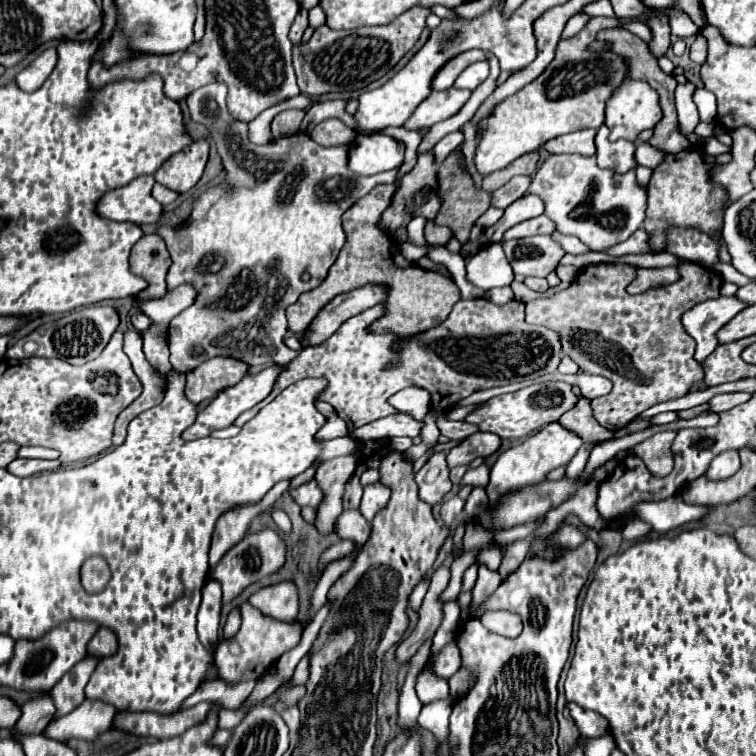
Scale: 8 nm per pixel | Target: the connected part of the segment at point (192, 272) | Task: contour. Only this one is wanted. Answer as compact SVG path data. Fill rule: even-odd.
M204 88L188 96L190 118L196 122L206 122L210 136L216 140L218 154L226 166L226 178L200 194L194 204L188 220L176 226L170 232L162 232L162 226L156 228L156 234L168 246L172 256L172 266L168 270L168 288L190 282L194 284L198 296L196 302L182 310L170 322L168 346L170 362L176 372L190 372L208 358L214 356L232 356L242 358L250 366L270 366L270 364L288 364L286 344L282 344L288 324L284 310L294 304L302 292L308 292L320 286L338 258L346 236L342 230L342 214L366 196L378 184L392 184L396 172L384 172L382 176L356 176L348 170L348 144L324 148L316 144L306 132L284 136L272 140L264 146L250 144L242 136L228 136L228 116L226 100L206 100Z

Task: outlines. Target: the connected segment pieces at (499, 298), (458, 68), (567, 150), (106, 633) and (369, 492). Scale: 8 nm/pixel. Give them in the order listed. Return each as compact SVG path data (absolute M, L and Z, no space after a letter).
M504 286L504 288L492 288L486 292L486 298L490 298L492 302L498 302L498 304L506 304L514 298L512 294L512 288L510 286Z
M468 50L466 54L458 54L458 58L452 58L446 66L442 66L438 78L434 78L434 90L448 90L458 74L478 60L482 60L482 50Z
M578 130L564 136L558 136L544 144L550 154L580 154L580 156L594 156L596 130Z
M100 628L88 644L88 656L112 656L118 650L116 634L108 628Z
M368 484L364 486L364 496L360 502L360 512L362 516L372 522L372 518L376 516L378 510L382 510L386 506L386 502L390 500L390 488L384 484Z

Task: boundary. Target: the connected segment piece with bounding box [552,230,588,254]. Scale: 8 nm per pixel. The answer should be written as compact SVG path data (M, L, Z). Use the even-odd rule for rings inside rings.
M556 230L556 232L552 234L552 238L554 238L556 242L560 242L562 248L564 248L568 254L584 254L584 252L588 252L586 246L582 246L582 244L578 242L578 238L574 238L574 236L566 236L566 234L560 234L560 232Z

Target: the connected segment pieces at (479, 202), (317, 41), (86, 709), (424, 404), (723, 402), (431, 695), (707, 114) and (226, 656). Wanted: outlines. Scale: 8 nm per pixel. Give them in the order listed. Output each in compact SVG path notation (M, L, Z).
M458 146L458 150L454 150L440 166L440 174L438 174L438 184L440 184L440 194L444 200L444 208L440 210L440 214L436 216L438 224L450 226L454 236L464 244L470 236L472 226L476 224L476 220L490 208L490 196L492 192L486 190L476 190L474 188L474 180L472 174L468 170L460 168L460 156L462 156L462 146Z
M414 6L384 26L366 26L358 30L332 30L326 24L318 26L308 42L300 42L292 50L300 90L310 96L352 92L382 78L416 44L422 28L426 26L428 14L428 8Z
M84 700L76 710L66 716L52 720L44 728L46 738L54 740L70 740L70 738L84 738L94 740L98 734L112 728L112 718L118 710L102 700Z
M410 386L410 388L404 388L398 394L390 396L388 402L396 410L410 414L414 420L424 422L424 416L428 414L428 406L430 406L430 394L424 388Z
M734 392L734 394L718 394L714 396L708 404L710 404L710 410L712 412L726 412L738 404L744 404L748 402L752 396L746 394L746 392Z
M424 666L424 670L420 671L418 682L416 682L416 692L422 704L450 696L448 682L442 682L442 678L434 678L434 672L428 666Z
M698 88L694 94L694 102L700 112L700 120L714 122L716 120L716 96L712 92L706 92L704 88Z
M248 602L240 604L240 616L242 624L234 638L224 640L214 650L214 664L218 668L218 674L226 682L242 682L242 680L258 680L262 674L268 672L268 668L288 650L292 650L302 636L302 626L298 622L284 624L274 622L272 618L262 618L254 606Z

